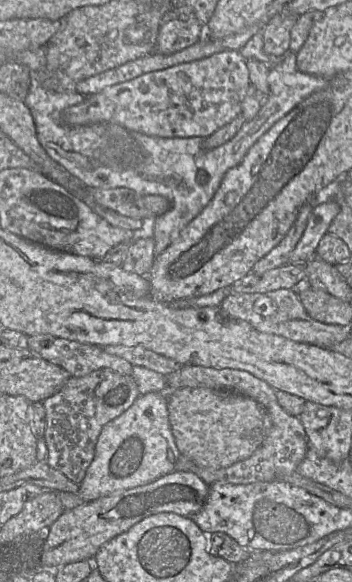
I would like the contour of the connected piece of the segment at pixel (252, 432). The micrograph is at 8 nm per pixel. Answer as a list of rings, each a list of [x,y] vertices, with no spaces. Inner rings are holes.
[[[180,388],[166,394],[171,430],[180,455],[196,465],[221,469],[250,457],[263,443],[265,411],[244,395],[210,388]]]

